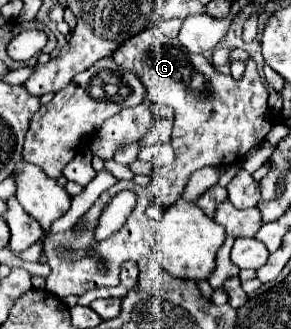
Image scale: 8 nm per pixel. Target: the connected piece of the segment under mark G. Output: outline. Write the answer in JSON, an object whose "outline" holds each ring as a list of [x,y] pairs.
{"outline":[[[150,27],[128,39],[128,43],[116,51],[114,61],[142,81],[148,103],[168,105],[176,113],[172,135],[176,161],[168,167],[152,169],[150,173],[148,191],[154,205],[172,205],[186,189],[194,171],[236,163],[256,147],[272,127],[272,115],[266,103],[268,91],[260,81],[254,59],[250,57],[246,61],[244,75],[234,79],[232,75],[216,71],[204,55],[188,51],[178,39],[170,39]]]}

